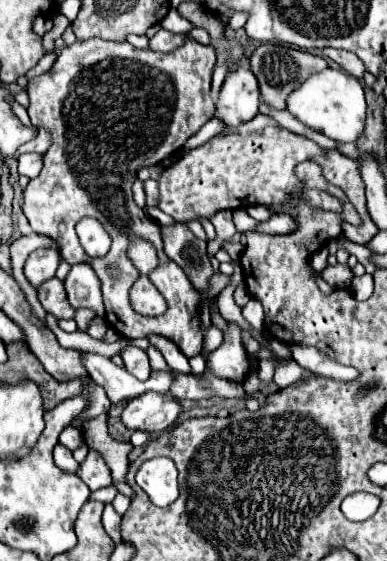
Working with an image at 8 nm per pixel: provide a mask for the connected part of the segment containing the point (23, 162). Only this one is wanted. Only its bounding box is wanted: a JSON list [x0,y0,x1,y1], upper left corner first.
[18,152,42,178]

